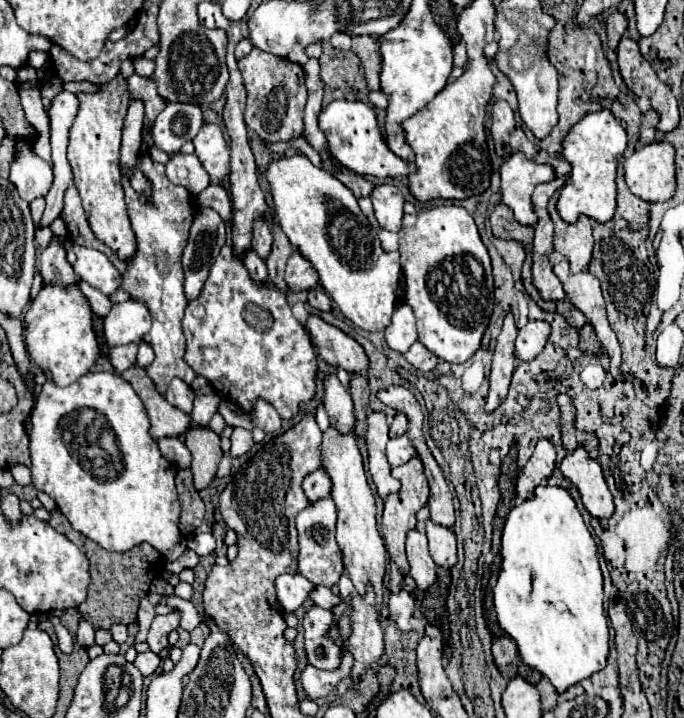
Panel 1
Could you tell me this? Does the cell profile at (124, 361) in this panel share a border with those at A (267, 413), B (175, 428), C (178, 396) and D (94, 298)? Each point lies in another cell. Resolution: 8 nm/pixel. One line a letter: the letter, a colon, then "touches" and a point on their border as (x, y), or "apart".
A: apart
B: touches (128, 368)
C: apart
D: apart

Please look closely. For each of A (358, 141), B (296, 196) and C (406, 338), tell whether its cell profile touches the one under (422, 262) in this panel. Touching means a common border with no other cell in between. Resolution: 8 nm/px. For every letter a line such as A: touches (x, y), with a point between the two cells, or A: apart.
A: apart
B: touches (399, 261)
C: touches (415, 318)

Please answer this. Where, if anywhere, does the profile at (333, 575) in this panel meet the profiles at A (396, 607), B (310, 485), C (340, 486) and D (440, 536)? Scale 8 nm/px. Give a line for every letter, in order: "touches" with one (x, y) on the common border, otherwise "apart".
A: apart
B: touches (319, 500)
C: touches (335, 533)
D: apart

